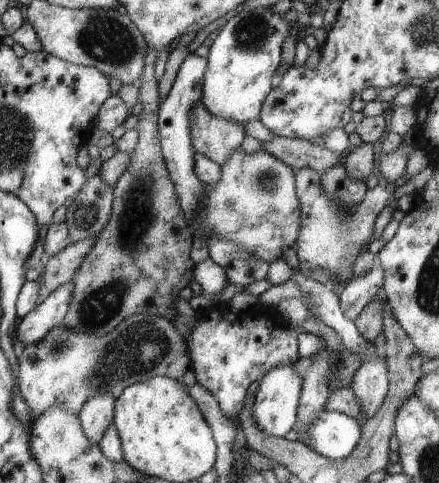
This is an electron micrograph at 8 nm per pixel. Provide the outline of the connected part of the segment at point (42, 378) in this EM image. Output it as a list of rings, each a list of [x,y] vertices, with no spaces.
[[[134,314],[116,330],[101,336],[78,334],[56,326],[37,344],[21,348],[18,358],[17,389],[29,406],[33,422],[50,406],[63,406],[80,416],[94,393],[110,393],[117,399],[126,387],[154,376],[182,382],[184,373],[192,367],[186,340],[173,322],[148,314]]]

